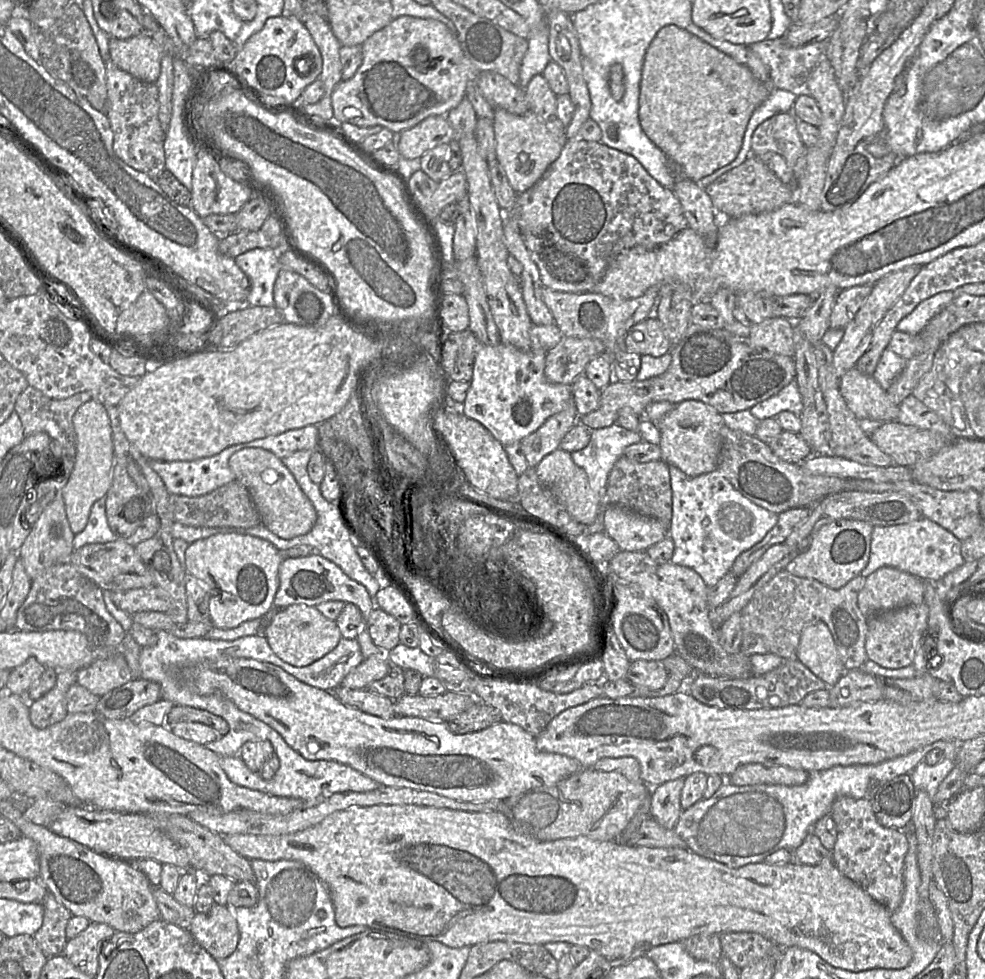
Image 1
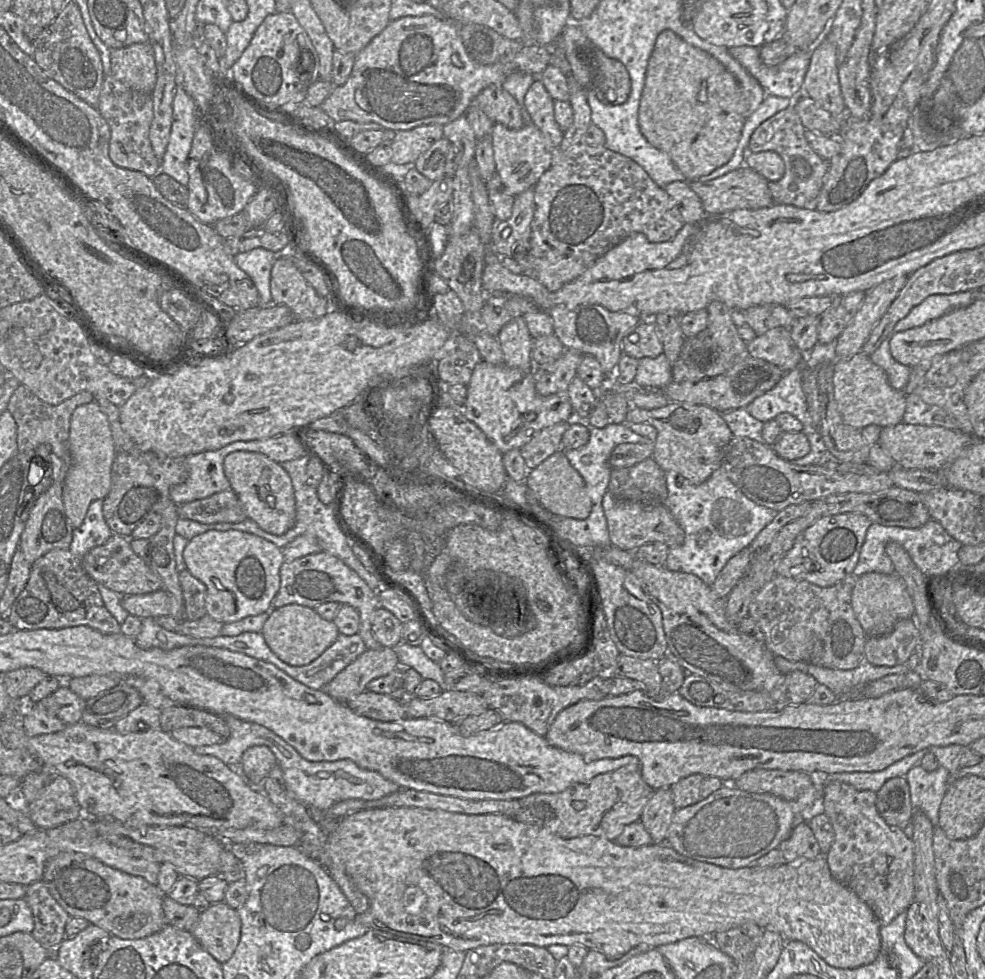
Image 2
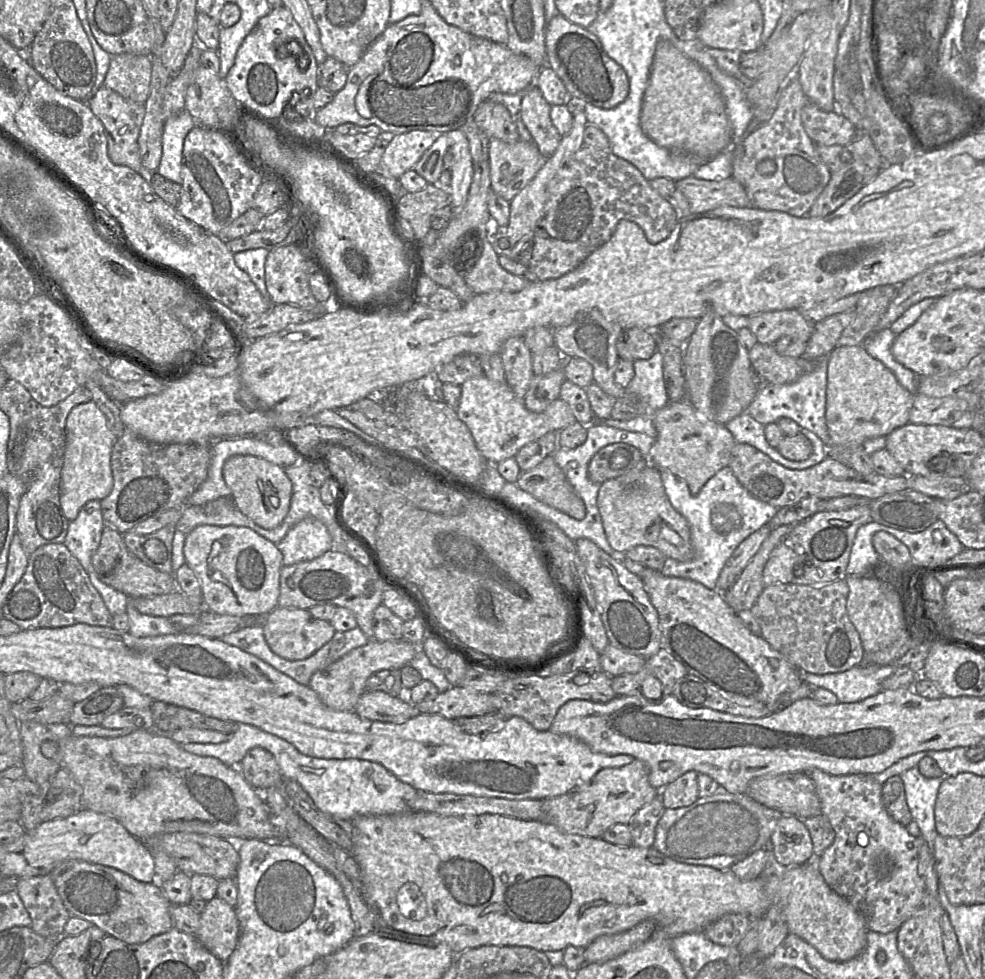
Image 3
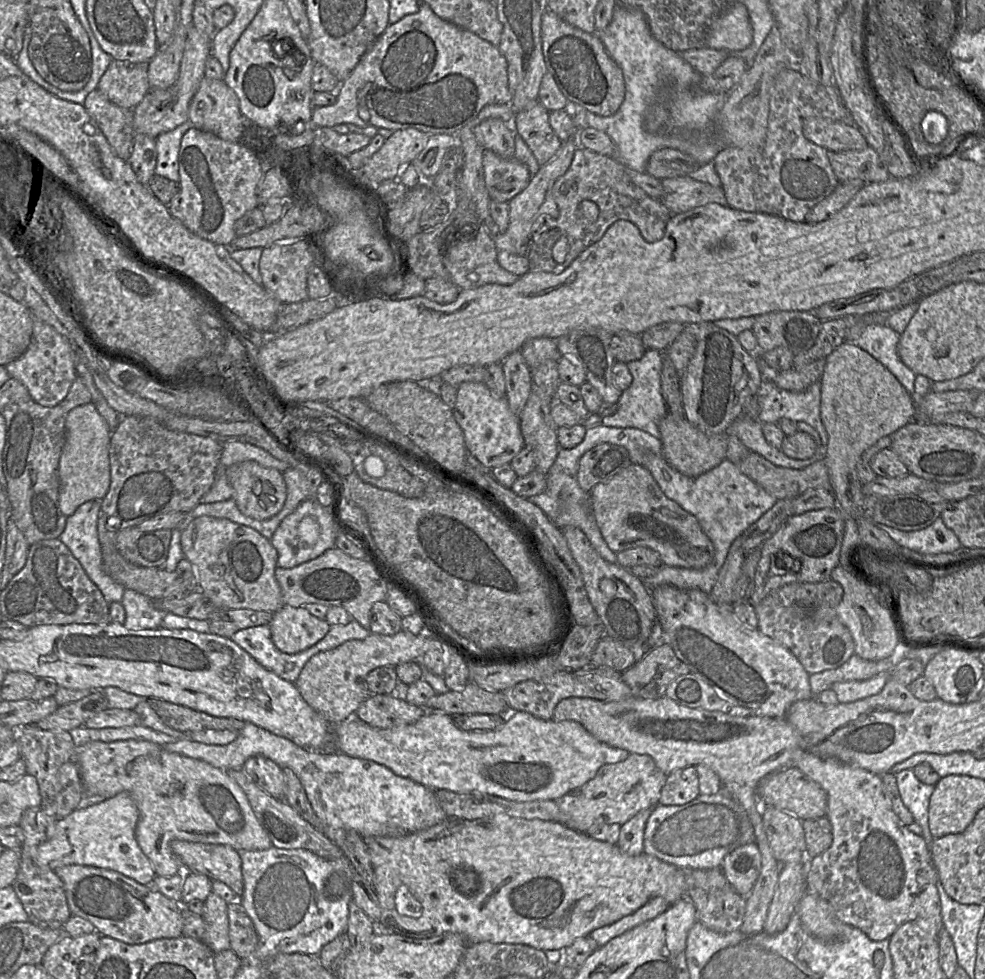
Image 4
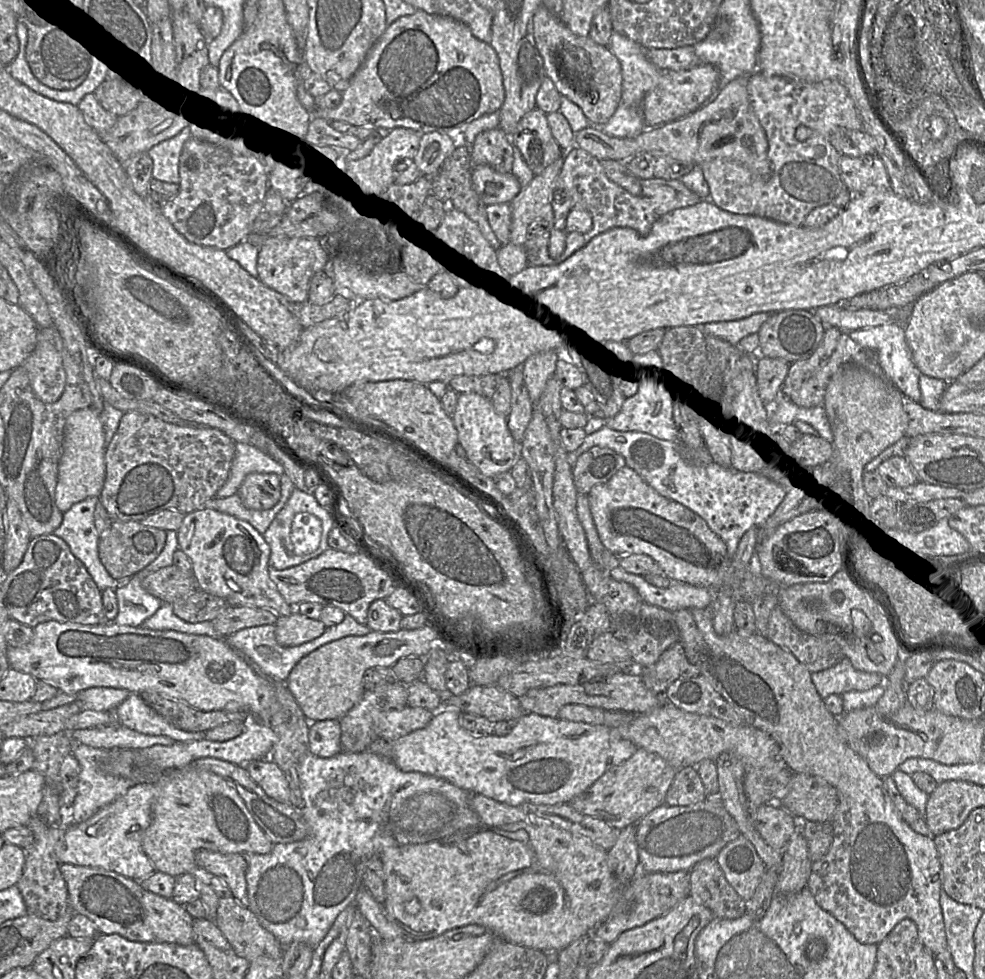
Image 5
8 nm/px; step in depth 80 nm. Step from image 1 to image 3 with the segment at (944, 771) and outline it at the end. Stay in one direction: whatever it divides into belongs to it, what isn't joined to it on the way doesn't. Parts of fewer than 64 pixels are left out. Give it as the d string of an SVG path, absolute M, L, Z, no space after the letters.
M913 767L900 775L905 789L905 798L913 821L918 825L922 838L932 850L937 836L934 807L939 787L944 778L927 778L918 767Z

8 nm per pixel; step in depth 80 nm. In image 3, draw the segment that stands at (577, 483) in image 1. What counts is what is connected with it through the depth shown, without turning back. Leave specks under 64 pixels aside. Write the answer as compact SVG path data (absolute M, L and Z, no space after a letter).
M553 454L535 468L522 472L515 483L540 501L574 519L582 520L586 515L583 500L556 464Z

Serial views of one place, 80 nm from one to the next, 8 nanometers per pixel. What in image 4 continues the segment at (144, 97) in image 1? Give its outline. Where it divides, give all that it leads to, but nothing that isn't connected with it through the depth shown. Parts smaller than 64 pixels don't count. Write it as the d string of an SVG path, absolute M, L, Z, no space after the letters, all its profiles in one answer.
M98 89L88 94L83 106L94 119L115 154L128 161L135 137L133 109L125 109L113 104Z

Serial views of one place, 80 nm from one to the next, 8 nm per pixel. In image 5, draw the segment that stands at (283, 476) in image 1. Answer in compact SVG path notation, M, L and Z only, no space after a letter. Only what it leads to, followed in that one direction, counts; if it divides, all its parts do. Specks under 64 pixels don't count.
M250 473L240 485L237 495L252 510L267 510L280 499L280 476L274 473Z

